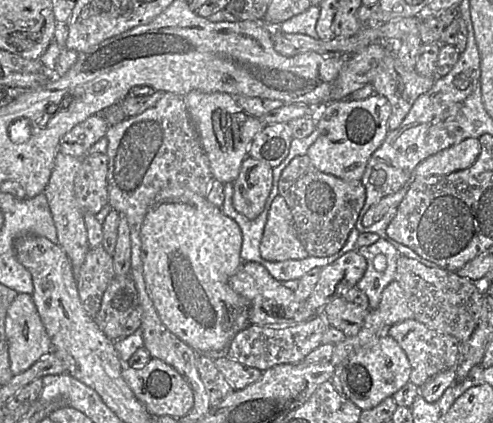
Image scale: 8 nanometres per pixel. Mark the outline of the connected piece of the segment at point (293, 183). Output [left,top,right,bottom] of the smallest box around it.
[278,155,366,257]

